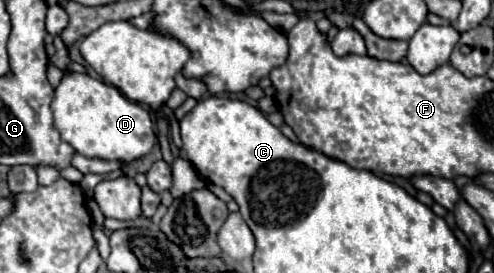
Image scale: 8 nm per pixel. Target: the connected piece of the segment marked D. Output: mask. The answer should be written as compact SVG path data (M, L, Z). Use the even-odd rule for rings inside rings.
M69 73L61 79L59 87L55 89L51 111L61 139L85 157L131 163L145 157L157 141L151 115L145 107L129 101L113 85L91 79L85 73Z

